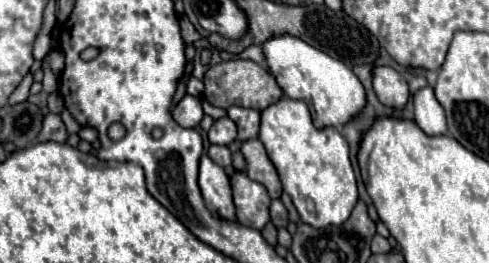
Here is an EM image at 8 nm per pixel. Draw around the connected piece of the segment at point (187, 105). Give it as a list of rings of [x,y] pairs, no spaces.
[[[184,96],[180,102],[178,102],[178,106],[174,108],[174,120],[180,124],[180,126],[184,126],[184,128],[194,128],[194,126],[198,126],[200,124],[200,120],[202,120],[202,116],[204,116],[204,112],[202,112],[202,106],[200,106],[200,98],[196,98],[196,96]]]

